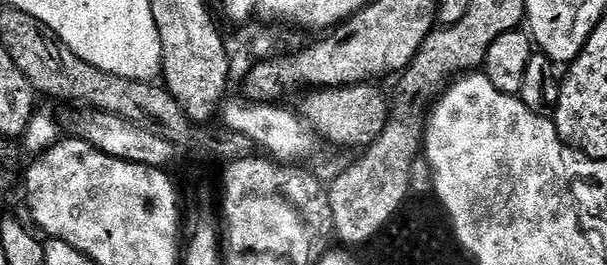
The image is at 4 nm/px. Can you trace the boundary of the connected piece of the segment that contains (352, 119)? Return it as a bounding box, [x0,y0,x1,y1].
[297,83,389,149]

